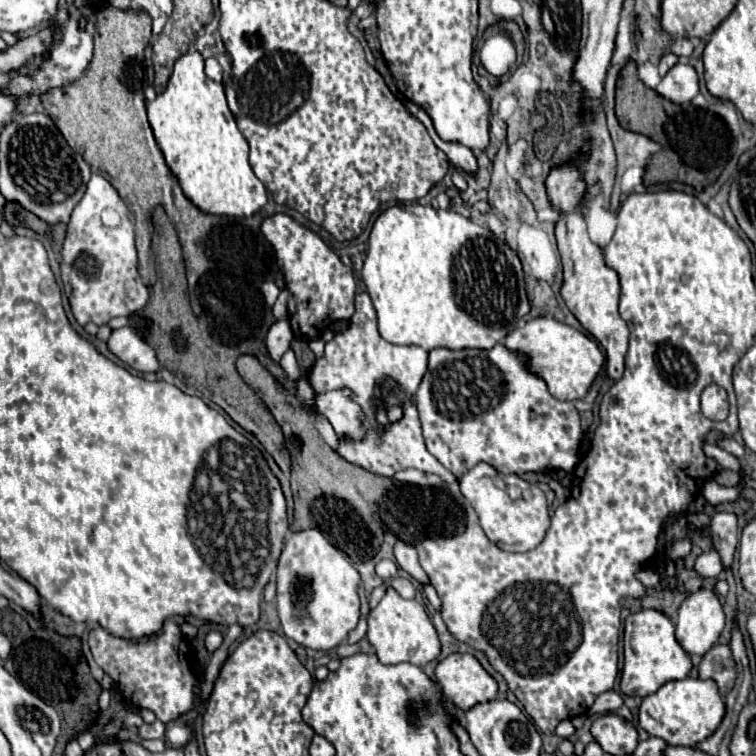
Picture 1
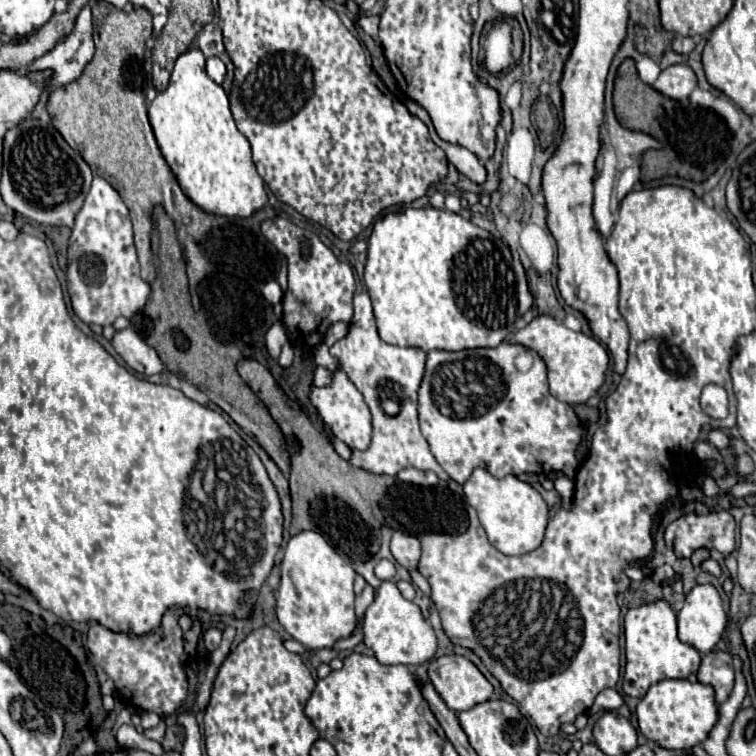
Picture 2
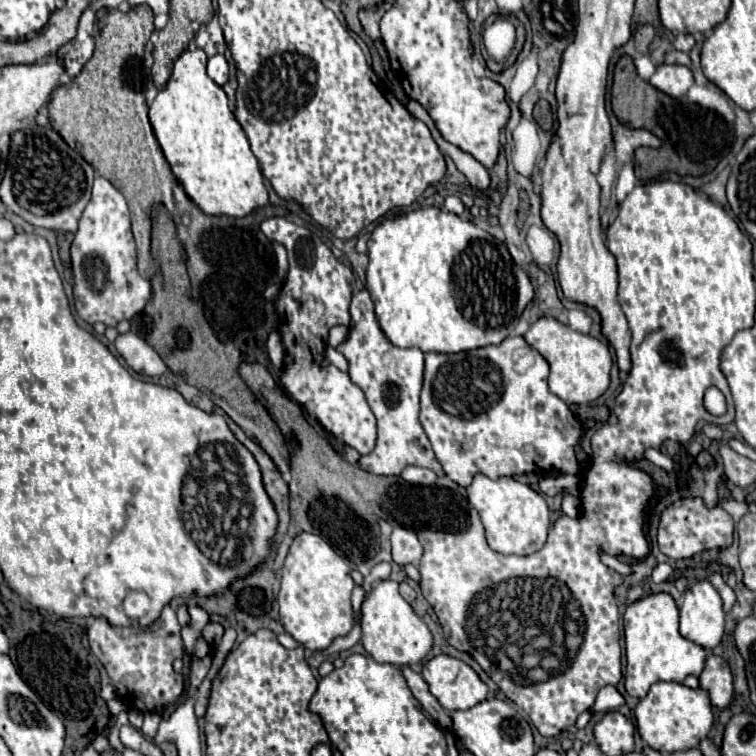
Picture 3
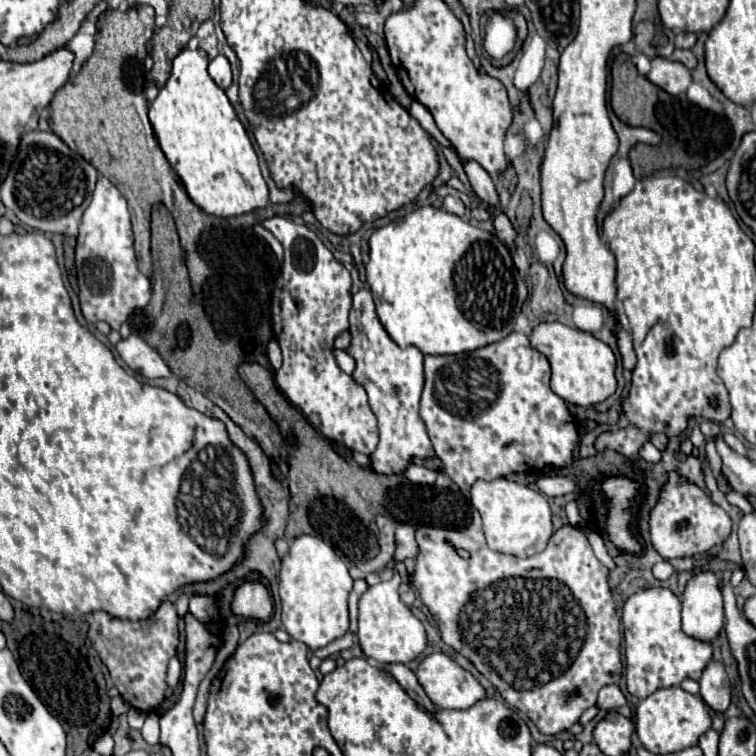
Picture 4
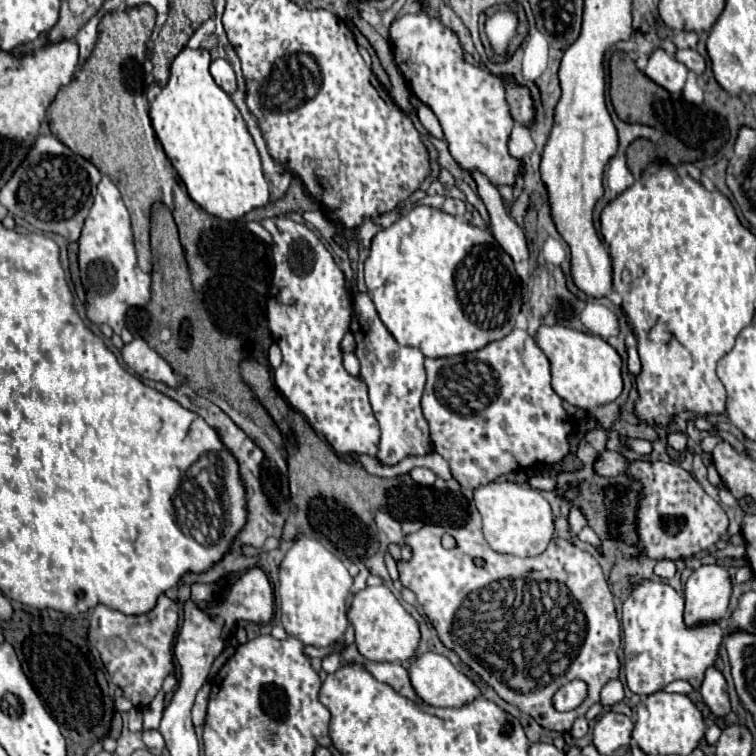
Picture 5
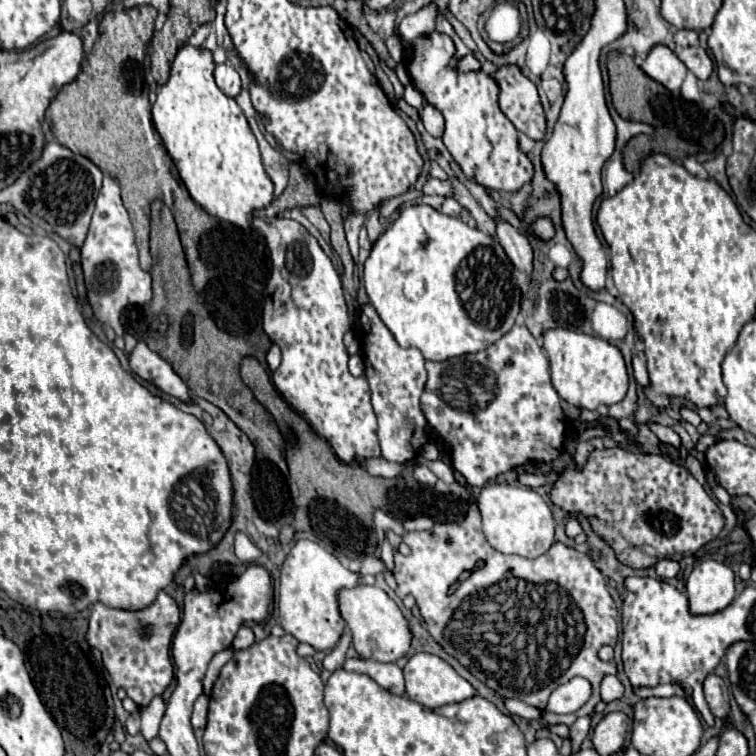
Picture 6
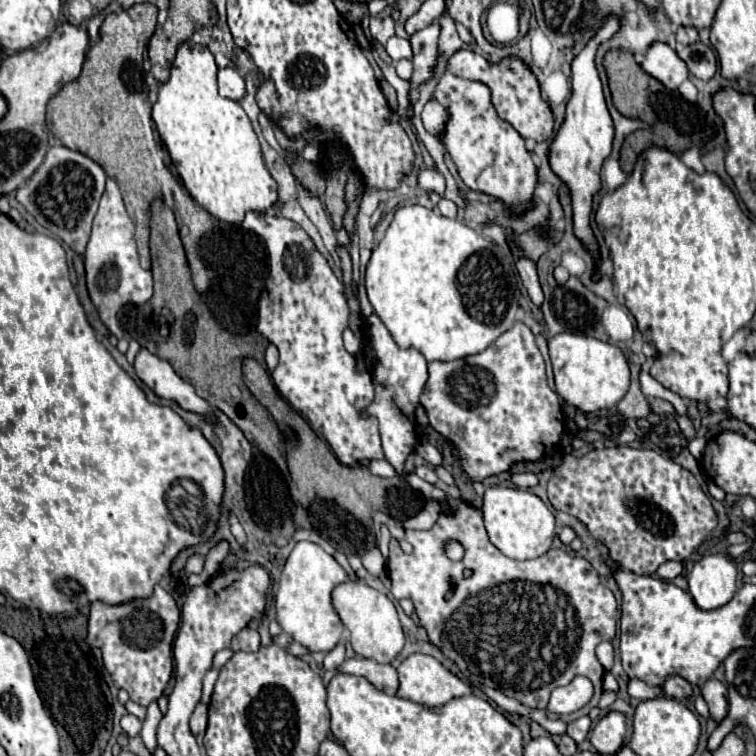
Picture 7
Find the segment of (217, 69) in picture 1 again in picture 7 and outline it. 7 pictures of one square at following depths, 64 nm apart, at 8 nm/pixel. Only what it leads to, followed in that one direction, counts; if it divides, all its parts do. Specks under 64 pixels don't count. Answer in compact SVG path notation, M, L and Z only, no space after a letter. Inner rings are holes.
M222 68L218 72L218 92L220 92L220 96L230 98L234 102L242 100L246 96L246 86L244 86L242 74L234 68Z

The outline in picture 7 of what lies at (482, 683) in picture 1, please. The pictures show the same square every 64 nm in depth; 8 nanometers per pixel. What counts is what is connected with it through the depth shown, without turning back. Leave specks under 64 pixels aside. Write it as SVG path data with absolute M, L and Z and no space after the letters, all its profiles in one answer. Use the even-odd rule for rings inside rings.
M410 654L400 666L398 666L398 690L396 696L398 698L408 698L414 700L418 704L436 708L436 706L444 706L446 702L450 702L452 698L460 698L460 696L468 696L472 692L472 688L460 680L458 676L454 676L450 670L446 670L436 658L426 656L426 654Z

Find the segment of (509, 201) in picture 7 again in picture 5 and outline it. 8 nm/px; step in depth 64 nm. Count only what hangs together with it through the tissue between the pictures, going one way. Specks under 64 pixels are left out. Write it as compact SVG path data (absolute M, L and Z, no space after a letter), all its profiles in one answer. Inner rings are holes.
M426 12L404 14L394 20L390 44L408 88L438 116L452 158L468 172L482 172L494 186L514 186L524 174L524 162L508 152L514 122L504 104L502 80L464 62L458 36Z

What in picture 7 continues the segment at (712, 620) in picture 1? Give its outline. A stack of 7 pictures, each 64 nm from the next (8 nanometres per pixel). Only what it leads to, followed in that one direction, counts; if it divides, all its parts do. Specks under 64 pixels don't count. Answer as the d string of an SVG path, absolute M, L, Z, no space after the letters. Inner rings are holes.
M708 554L688 574L688 592L700 608L720 608L736 592L736 574L736 564L728 554Z

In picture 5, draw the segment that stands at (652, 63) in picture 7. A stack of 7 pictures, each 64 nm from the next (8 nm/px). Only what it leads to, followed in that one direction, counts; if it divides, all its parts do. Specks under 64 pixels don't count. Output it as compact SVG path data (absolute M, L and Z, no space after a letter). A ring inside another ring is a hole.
M658 48L650 54L648 64L644 68L644 74L654 80L656 84L660 84L662 88L666 88L670 94L678 94L684 88L686 76L688 76L688 68L684 68L684 64L680 64L674 56L670 56L666 50Z

